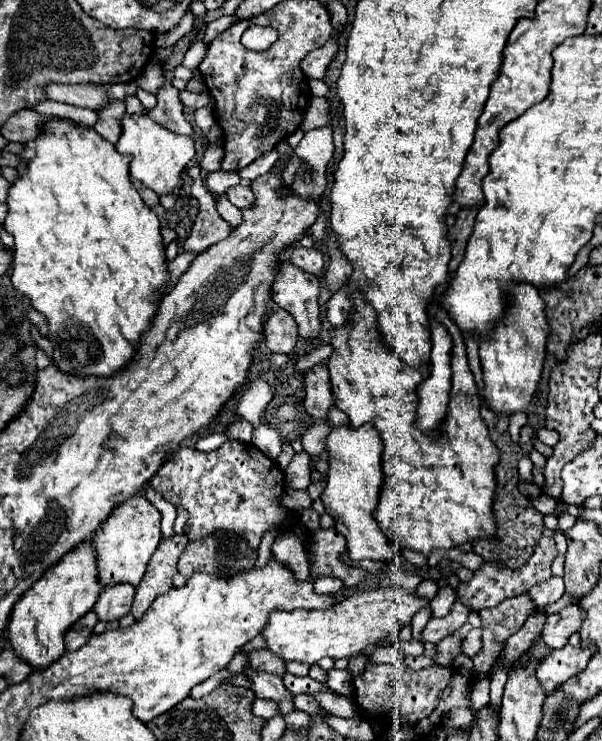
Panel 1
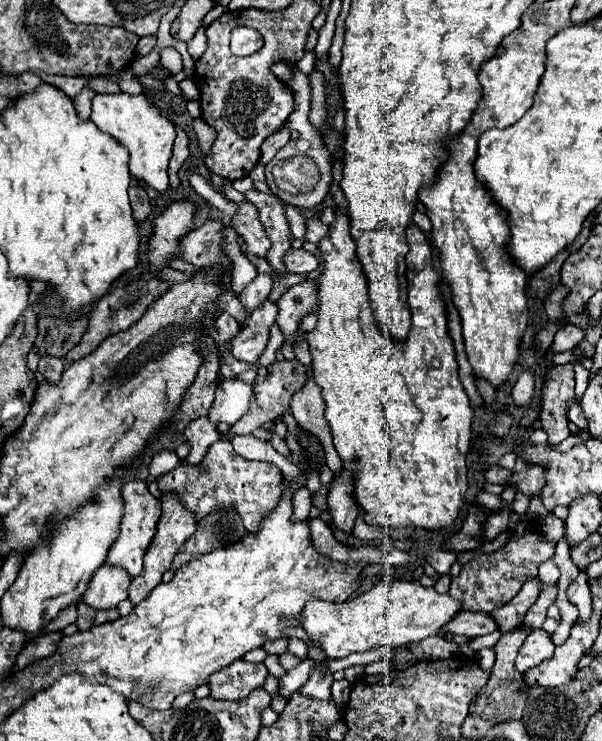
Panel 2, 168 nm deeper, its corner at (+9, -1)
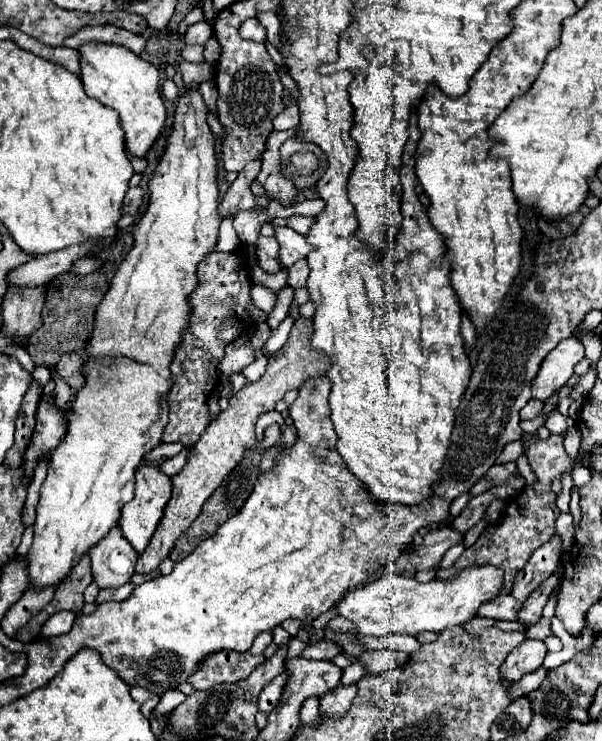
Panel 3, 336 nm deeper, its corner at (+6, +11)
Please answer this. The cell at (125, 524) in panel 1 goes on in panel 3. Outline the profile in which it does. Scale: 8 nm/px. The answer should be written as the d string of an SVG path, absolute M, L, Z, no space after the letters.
M143 464L141 468L137 468L137 472L135 472L135 496L129 504L125 504L125 508L121 508L119 526L123 530L123 536L129 540L129 544L139 554L149 544L169 498L171 498L171 478L167 474L163 474L157 466L149 466L149 464Z

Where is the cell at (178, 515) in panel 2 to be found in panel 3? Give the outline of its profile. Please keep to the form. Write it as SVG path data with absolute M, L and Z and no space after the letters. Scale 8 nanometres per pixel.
M299 316L293 330L289 332L285 346L279 352L269 356L267 370L265 370L263 378L255 384L247 384L243 390L233 394L229 398L229 408L219 412L215 416L215 420L211 422L211 426L201 434L201 440L191 450L185 468L171 478L173 480L173 496L165 506L163 518L161 518L151 542L147 544L145 552L139 554L139 560L135 566L135 570L139 574L153 572L161 564L161 560L167 558L167 554L173 548L179 534L183 530L187 530L191 526L191 522L199 516L205 500L213 494L215 488L221 486L223 478L237 466L237 462L243 458L243 452L257 442L257 438L255 438L257 418L265 412L275 410L275 404L283 398L283 394L287 390L297 390L303 386L303 382L307 378L323 376L329 370L331 360L325 354L311 348L311 336L313 336L313 322L309 318Z

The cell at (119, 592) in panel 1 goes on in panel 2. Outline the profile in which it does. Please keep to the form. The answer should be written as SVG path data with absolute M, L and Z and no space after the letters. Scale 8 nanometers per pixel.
M100 566L90 580L90 588L84 594L84 602L94 610L110 610L116 608L122 600L128 598L126 590L130 586L130 576L122 568Z

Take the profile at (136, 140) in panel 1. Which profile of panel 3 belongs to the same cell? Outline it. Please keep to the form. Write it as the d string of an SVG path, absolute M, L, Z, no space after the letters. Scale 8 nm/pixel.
M89 42L89 44L81 44L77 50L81 56L79 62L81 62L81 80L85 94L117 110L125 132L127 150L139 158L145 158L149 146L161 134L167 118L159 94L159 70L119 44Z

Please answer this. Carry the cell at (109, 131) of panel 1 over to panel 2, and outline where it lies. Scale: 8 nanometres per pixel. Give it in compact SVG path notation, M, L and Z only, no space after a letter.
M82 88L80 94L74 96L74 108L78 118L88 120L90 118L90 106L92 106L92 98L96 96L96 92L92 88Z

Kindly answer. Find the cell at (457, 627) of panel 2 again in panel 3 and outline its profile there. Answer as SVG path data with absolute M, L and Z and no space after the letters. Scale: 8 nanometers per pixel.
M511 594L497 596L497 600L487 602L479 608L481 618L493 618L493 620L517 620L517 612L523 608L523 602L515 600Z

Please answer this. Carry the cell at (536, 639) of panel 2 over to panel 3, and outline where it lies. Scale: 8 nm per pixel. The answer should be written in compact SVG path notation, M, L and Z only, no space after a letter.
M525 640L501 664L501 676L509 682L521 680L523 674L529 674L537 670L543 664L543 658L547 654L547 648L541 640Z

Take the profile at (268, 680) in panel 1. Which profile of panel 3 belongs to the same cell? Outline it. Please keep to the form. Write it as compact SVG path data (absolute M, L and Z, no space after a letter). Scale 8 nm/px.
M215 652L203 660L201 668L197 668L187 682L195 690L207 690L223 682L239 682L245 680L263 660L263 654L255 656L251 652Z

